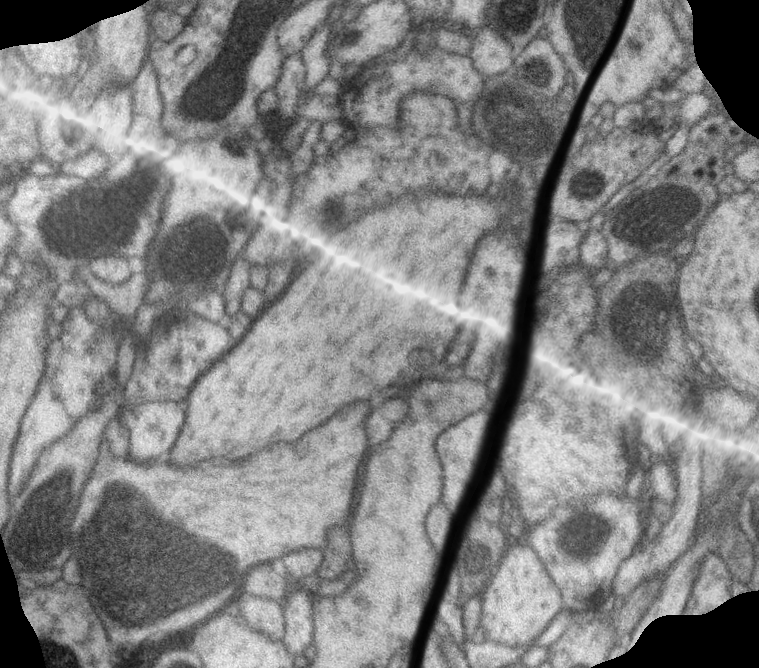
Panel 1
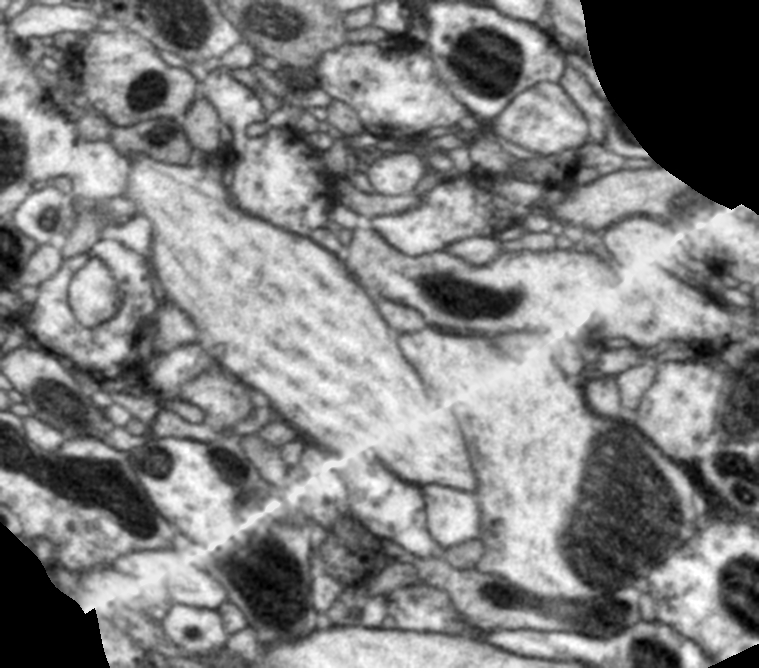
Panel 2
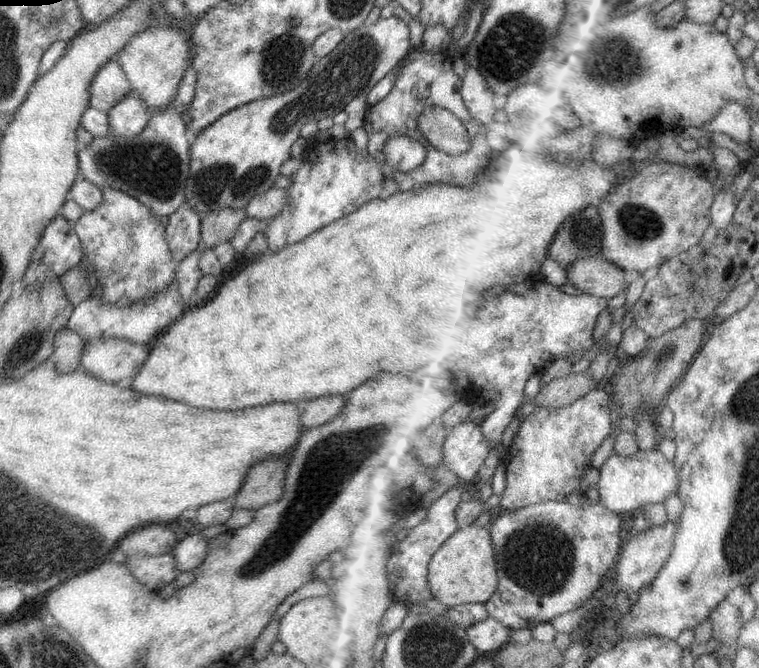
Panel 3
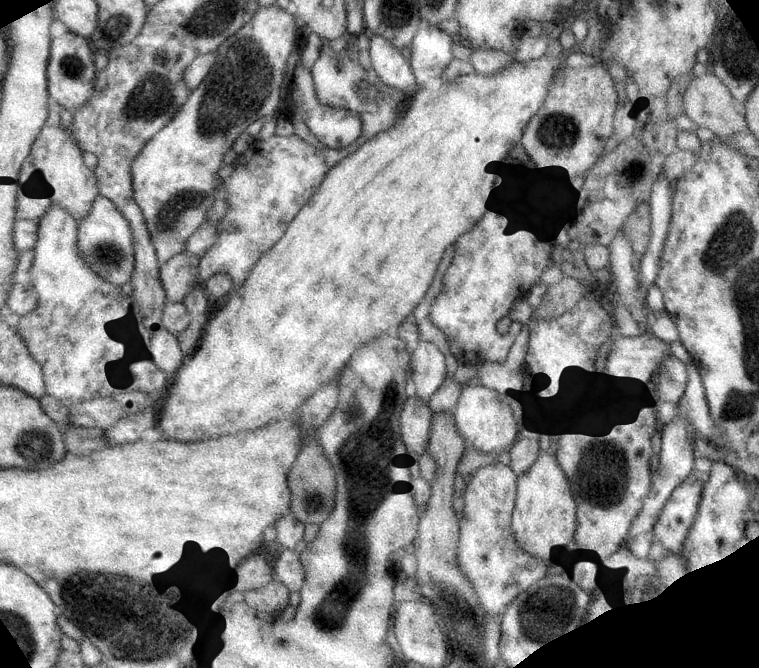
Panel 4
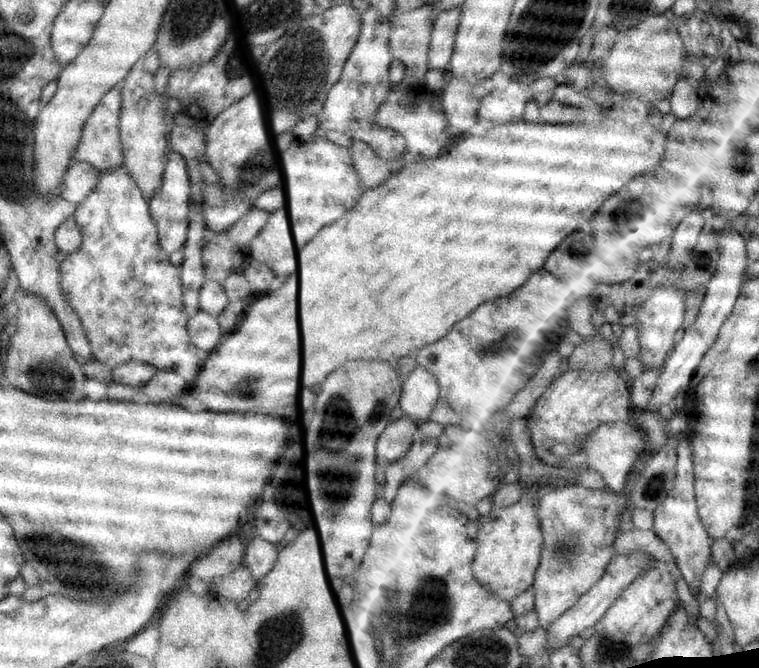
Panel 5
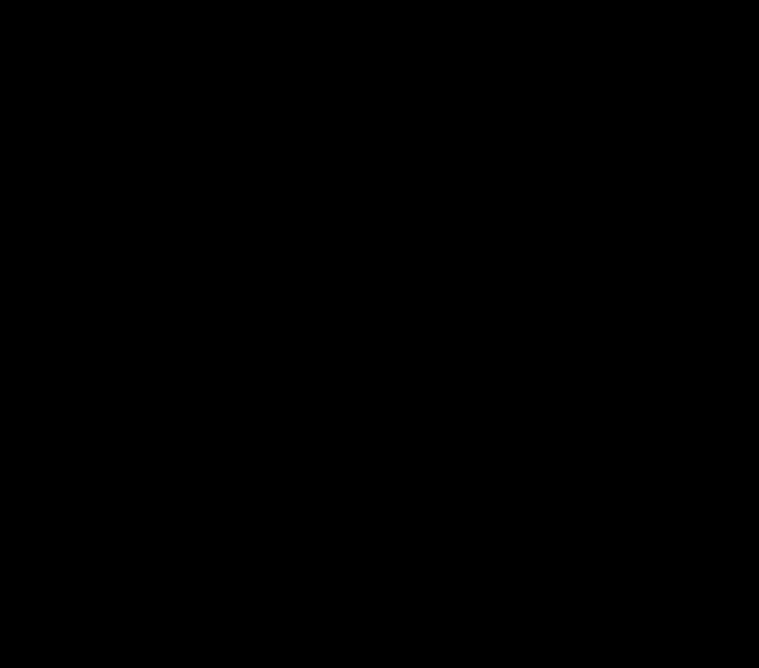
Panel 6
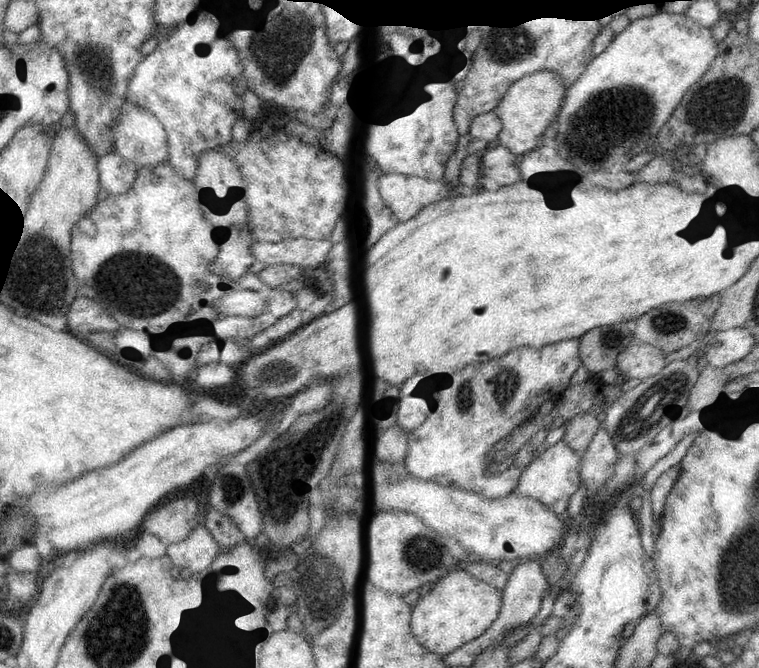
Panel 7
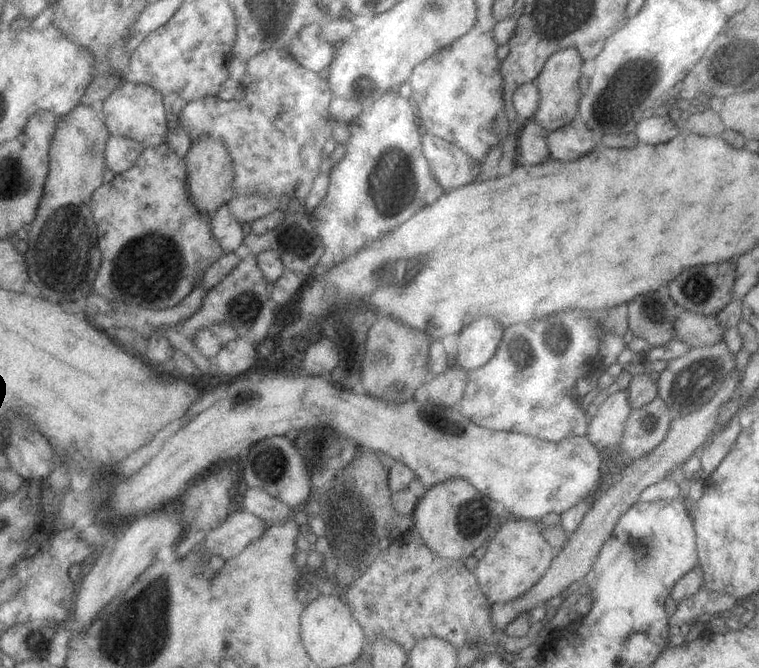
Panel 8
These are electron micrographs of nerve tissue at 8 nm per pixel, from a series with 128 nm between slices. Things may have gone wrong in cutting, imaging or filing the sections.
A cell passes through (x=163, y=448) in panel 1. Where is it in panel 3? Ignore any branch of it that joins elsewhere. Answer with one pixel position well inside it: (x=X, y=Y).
(x=116, y=360)

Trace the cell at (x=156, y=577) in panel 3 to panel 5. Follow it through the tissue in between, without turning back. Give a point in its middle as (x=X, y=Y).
(x=238, y=586)

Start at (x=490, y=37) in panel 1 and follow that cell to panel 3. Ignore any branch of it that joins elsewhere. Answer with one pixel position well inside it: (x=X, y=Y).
(x=477, y=98)

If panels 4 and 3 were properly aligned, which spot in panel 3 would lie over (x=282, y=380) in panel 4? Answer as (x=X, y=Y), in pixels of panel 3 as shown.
(x=279, y=368)

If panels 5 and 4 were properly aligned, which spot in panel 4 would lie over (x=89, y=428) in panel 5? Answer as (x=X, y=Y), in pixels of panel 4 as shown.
(x=77, y=480)

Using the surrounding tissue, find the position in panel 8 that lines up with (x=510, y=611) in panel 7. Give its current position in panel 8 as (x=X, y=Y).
(x=554, y=566)

